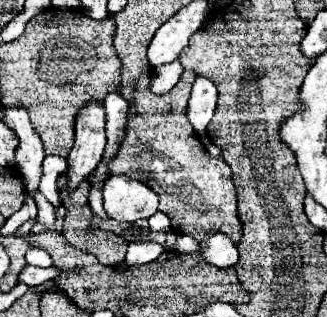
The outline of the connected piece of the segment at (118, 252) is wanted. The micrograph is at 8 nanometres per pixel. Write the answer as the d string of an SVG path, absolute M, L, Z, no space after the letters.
M83 181L71 195L69 201L65 201L65 223L63 223L63 235L69 243L73 243L77 249L85 249L87 253L95 255L103 265L115 265L125 257L127 253L127 241L111 231L101 231L95 225L91 225L93 213L89 209L89 189L91 183Z

